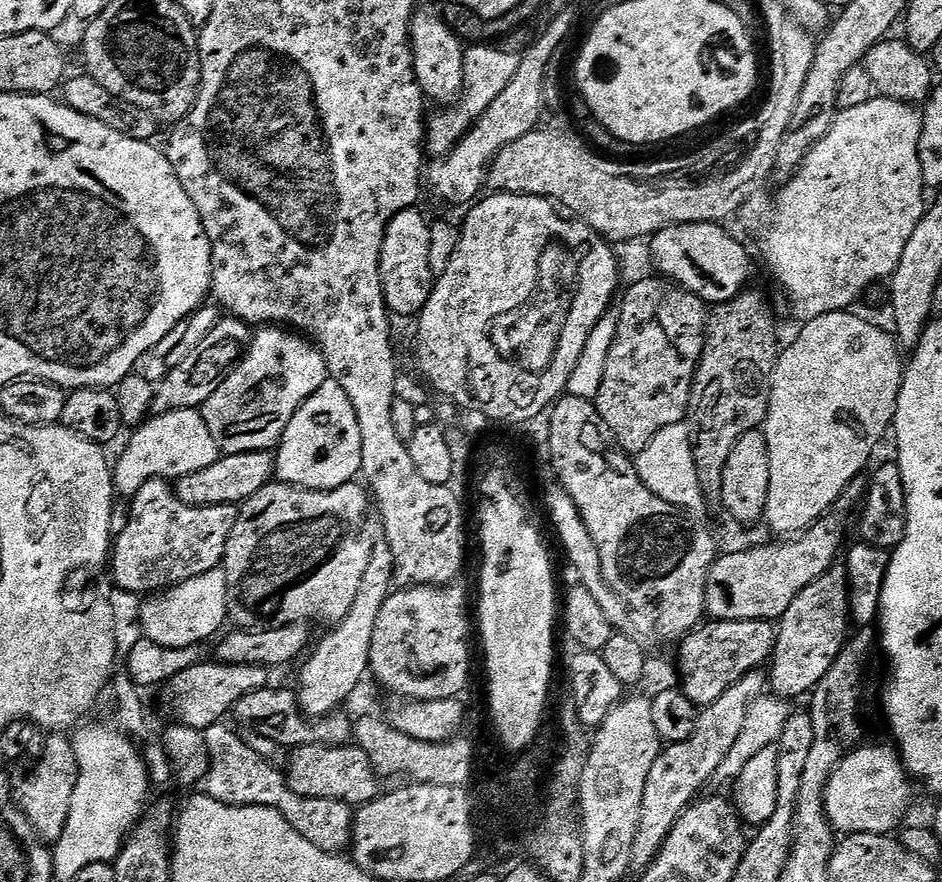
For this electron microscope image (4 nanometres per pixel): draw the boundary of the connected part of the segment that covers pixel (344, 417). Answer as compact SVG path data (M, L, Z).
M329 379L290 418L290 426L286 426L274 452L275 479L296 488L328 492L353 483L360 476L361 466L362 433L358 431L358 414L354 414L346 390Z

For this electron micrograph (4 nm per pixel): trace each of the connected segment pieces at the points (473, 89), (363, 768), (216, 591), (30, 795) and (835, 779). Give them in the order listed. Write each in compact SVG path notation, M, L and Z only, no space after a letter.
M478 44L465 51L464 89L459 92L455 102L441 107L444 109L426 124L426 148L431 155L433 152L433 157L447 156L450 150L454 150L456 143L471 130L476 119L490 106L490 102L494 102L494 98L498 98L498 94L510 86L510 78L514 78L514 73L518 71L520 56L496 47L500 46Z
M355 743L341 744L335 748L329 744L304 744L291 749L286 767L287 786L295 794L306 798L336 799L351 806L368 804L381 795L381 777L372 768L370 758Z
M223 567L198 574L186 582L176 584L149 595L141 603L141 630L143 637L159 646L170 648L203 645L229 619L228 591Z
M64 734L49 735L39 760L31 768L32 773L21 782L20 788L18 784L18 807L41 840L55 842L62 838L62 830L66 830L70 798L74 798L74 786L78 786L78 758L71 739Z
M891 743L867 744L853 748L838 762L826 786L828 821L844 836L895 833L905 823L904 815L912 804L914 784L900 760L899 751Z

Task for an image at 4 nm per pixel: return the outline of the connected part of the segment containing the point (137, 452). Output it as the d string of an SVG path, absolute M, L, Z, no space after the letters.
M195 408L153 415L131 435L120 457L114 460L114 483L117 493L124 498L130 498L151 480L175 482L186 474L206 470L206 466L214 466L222 455L218 442L214 442L206 427L203 411Z

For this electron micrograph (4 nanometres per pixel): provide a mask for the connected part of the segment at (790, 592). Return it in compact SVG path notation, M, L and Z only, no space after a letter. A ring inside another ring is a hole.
M856 476L844 493L817 524L805 532L785 539L784 544L760 544L757 548L744 548L741 552L717 555L706 578L705 613L717 620L766 620L779 622L790 610L790 602L822 574L837 563L836 554L844 542L844 527L848 515L857 511L866 495L866 480Z

